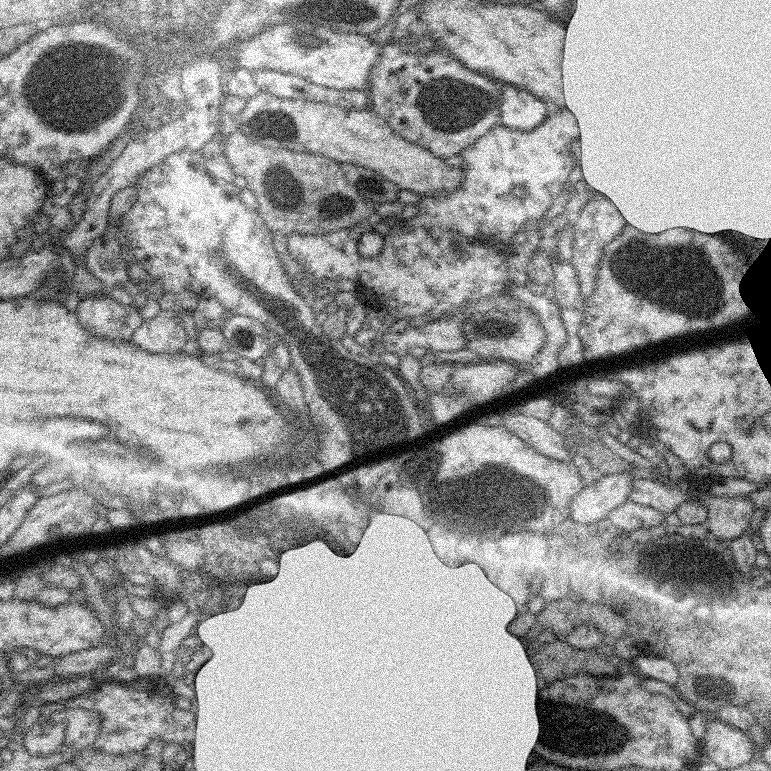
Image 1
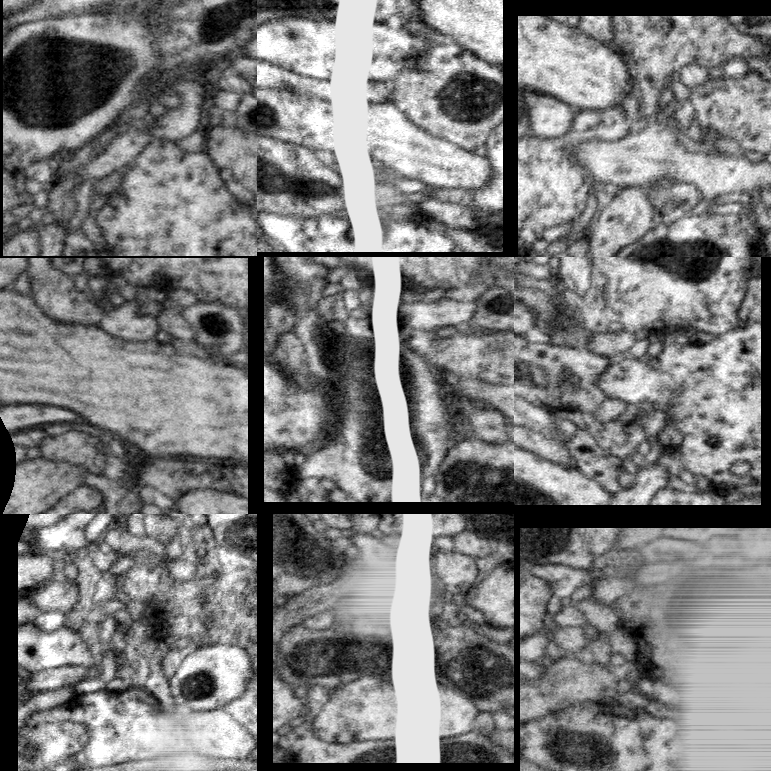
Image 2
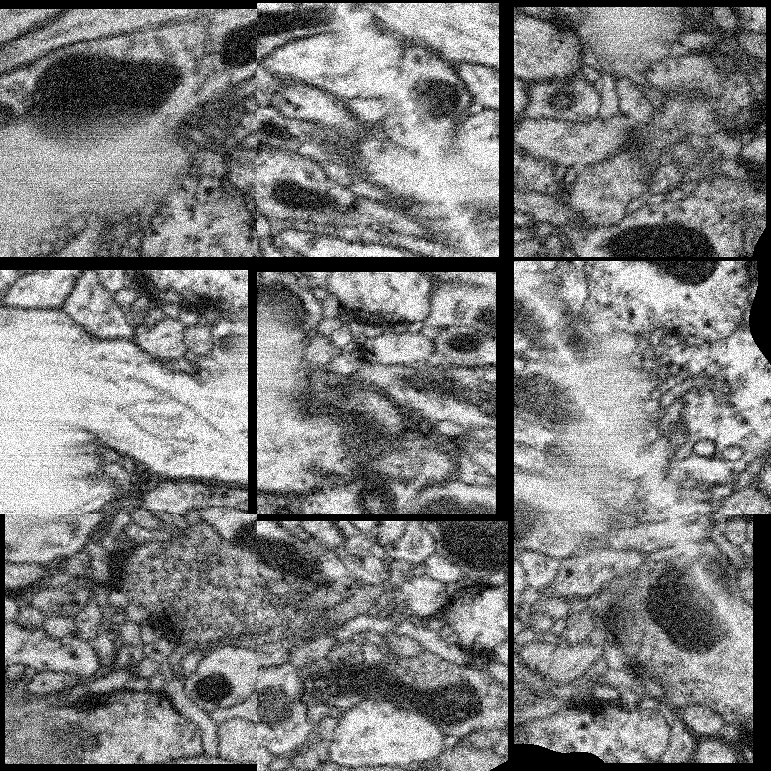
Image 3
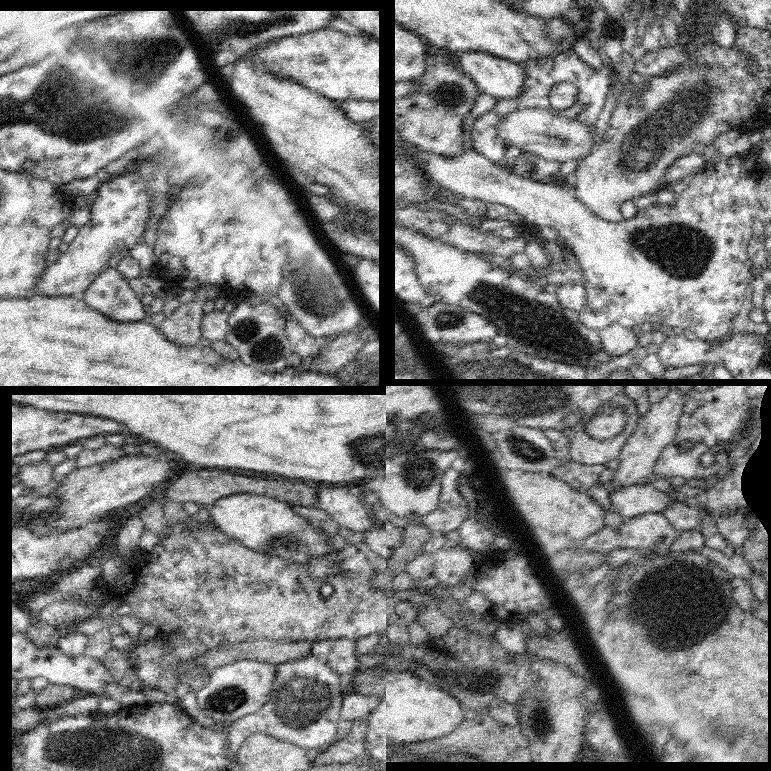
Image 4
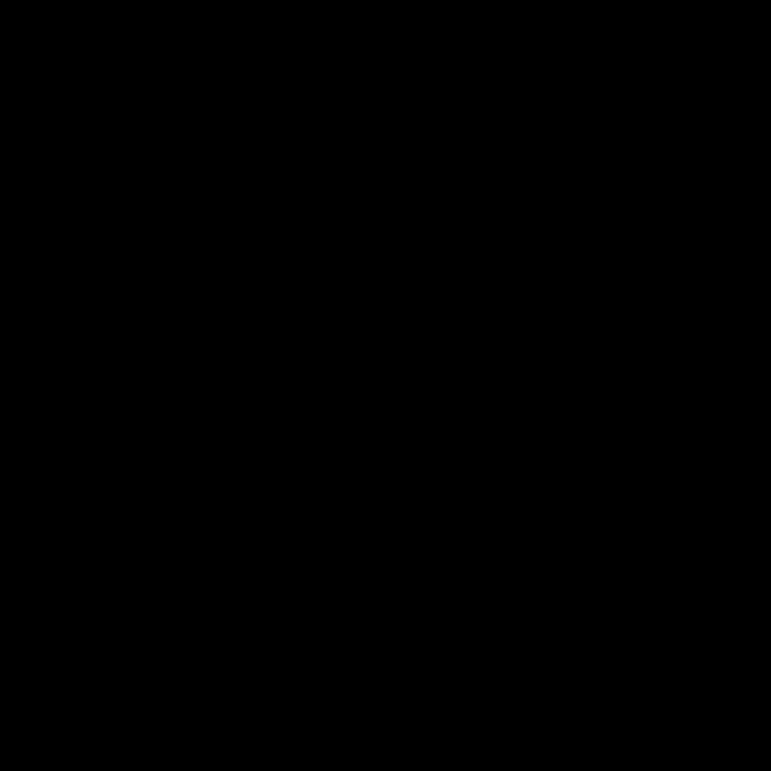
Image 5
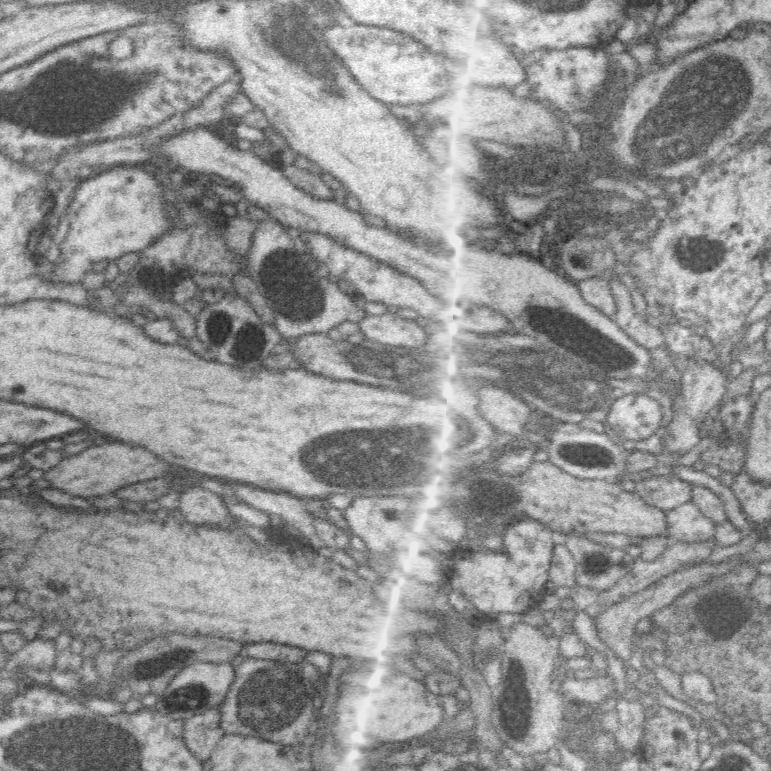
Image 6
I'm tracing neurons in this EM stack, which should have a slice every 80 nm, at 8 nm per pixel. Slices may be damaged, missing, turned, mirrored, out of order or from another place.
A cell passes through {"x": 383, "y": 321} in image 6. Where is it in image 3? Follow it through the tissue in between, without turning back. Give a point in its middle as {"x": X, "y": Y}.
{"x": 406, "y": 350}

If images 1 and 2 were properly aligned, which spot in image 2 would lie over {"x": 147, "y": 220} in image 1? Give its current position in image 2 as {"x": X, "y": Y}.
{"x": 122, "y": 212}

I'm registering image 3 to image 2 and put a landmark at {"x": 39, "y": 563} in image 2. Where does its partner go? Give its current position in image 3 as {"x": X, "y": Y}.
{"x": 42, "y": 565}

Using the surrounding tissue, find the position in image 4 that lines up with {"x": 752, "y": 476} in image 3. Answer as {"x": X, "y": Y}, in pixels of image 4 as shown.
{"x": 735, "y": 472}

